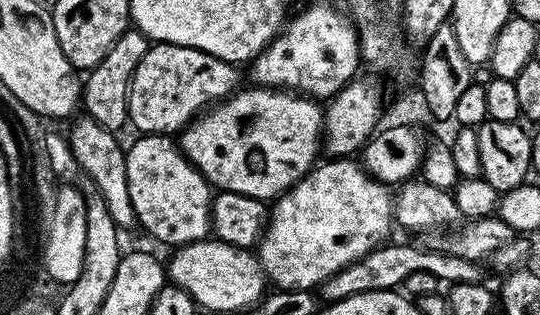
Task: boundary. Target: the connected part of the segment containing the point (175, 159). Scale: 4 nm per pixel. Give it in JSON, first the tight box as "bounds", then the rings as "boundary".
{"bounds":[126,134,212,248],"boundary":[[[142,134],[138,136],[131,146],[126,150],[126,167],[128,168],[128,196],[132,196],[132,208],[134,209],[134,216],[137,225],[143,226],[152,237],[158,242],[167,242],[170,248],[177,248],[179,246],[186,246],[189,242],[203,241],[211,233],[212,227],[210,225],[210,199],[212,197],[212,187],[207,182],[206,177],[187,160],[180,149],[179,143],[173,137],[164,134]]]}

